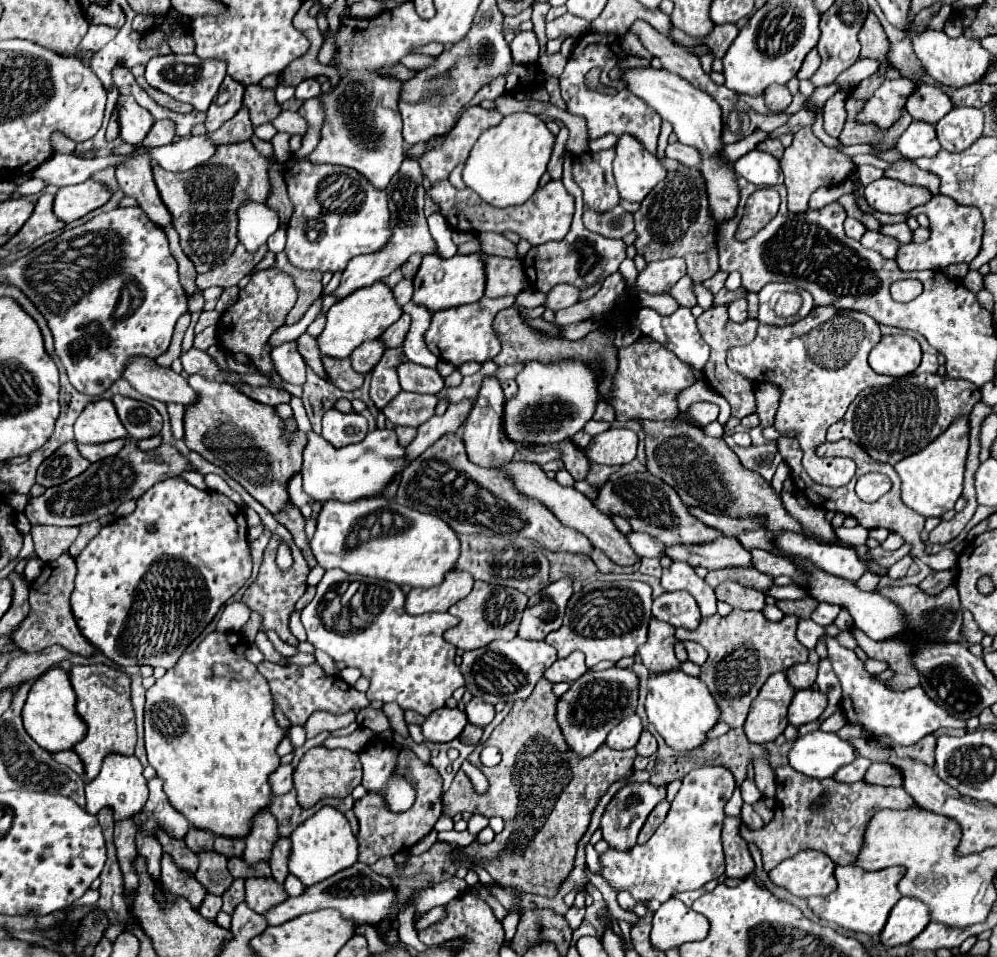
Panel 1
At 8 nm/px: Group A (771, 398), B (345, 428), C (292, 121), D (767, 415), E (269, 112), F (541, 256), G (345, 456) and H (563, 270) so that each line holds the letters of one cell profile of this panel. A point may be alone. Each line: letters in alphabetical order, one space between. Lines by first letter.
A D
B
C
E
F H
G

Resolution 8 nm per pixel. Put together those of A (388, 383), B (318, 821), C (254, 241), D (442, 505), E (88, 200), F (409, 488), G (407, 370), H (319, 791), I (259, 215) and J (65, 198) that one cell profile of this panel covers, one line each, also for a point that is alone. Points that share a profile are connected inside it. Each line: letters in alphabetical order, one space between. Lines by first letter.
A
B
C I
D F
E J
G
H

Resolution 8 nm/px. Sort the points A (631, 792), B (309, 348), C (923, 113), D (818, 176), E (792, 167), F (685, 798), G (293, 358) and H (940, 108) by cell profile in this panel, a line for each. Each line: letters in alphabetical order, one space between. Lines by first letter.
A
B
C H
D E
F
G

